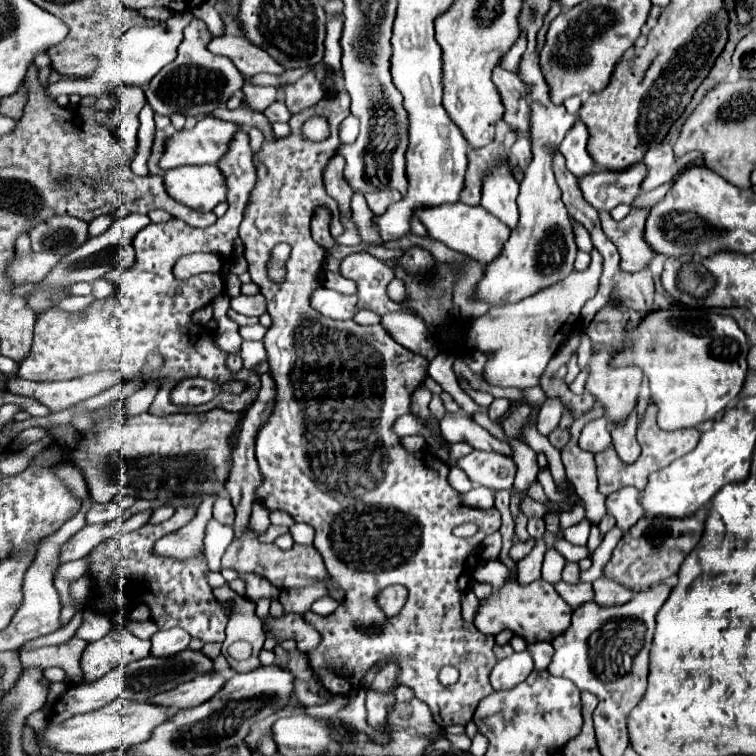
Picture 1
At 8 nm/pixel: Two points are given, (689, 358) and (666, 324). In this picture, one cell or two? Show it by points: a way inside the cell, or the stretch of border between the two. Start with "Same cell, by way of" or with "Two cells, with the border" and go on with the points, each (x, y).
Same cell, by way of (678, 343)

